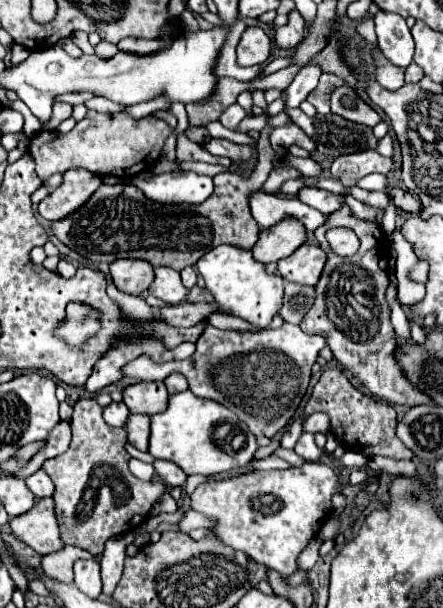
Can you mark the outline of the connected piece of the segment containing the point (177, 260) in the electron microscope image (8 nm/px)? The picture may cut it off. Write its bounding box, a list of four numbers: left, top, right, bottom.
[53,125,273,271]

